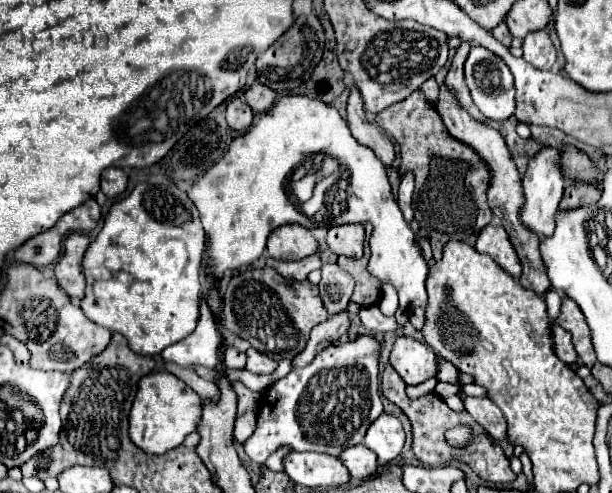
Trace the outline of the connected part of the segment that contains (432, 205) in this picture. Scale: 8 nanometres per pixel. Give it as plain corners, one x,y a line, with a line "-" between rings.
420,91
410,93
406,101
394,103
378,113
376,123
400,145
400,175
406,175
408,171
414,173
414,219
422,229
428,231
436,261
442,259
442,249
450,239
466,241
492,221
492,211
486,199
486,189
490,187
490,169
482,157
470,149
470,145
450,137
436,107
430,105

